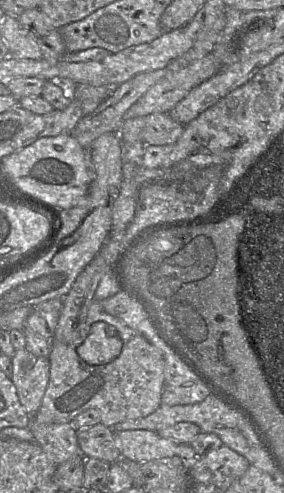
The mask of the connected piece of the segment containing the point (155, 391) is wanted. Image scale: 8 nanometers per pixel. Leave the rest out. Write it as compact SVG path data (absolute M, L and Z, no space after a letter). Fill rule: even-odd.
M94 299L86 320L78 327L77 339L65 344L51 340L49 354L49 380L39 410L33 422L41 424L70 423L80 413L97 409L101 423L112 428L117 423L146 417L161 404L164 382L164 358L162 352L143 335L130 328L119 318L104 311L102 300ZM103 321L114 326L123 341L119 355L102 365L90 365L77 354L76 348L83 341L92 323Z

